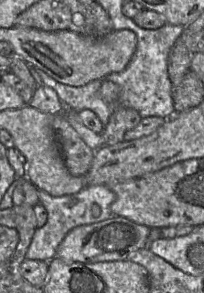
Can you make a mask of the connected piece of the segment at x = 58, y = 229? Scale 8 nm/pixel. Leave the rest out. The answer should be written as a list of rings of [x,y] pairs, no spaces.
[[[106,185],[86,186],[78,193],[60,197],[53,197],[37,189],[37,195],[47,211],[48,218],[44,226],[36,228],[25,258],[46,262],[56,257],[58,246],[72,229],[111,218],[111,205],[116,200],[115,193]]]

